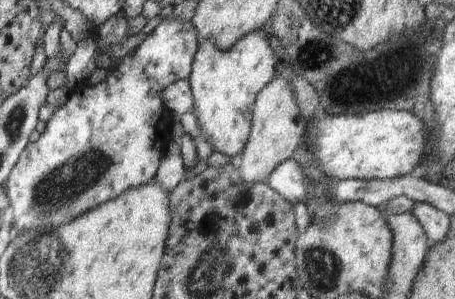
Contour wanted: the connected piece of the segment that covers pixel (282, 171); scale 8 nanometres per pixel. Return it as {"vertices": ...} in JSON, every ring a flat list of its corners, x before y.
{"vertices":[[285,160,275,167,266,179,271,189,282,195,292,204,302,201,306,203,306,191,312,184,303,173,302,167,295,160]]}

